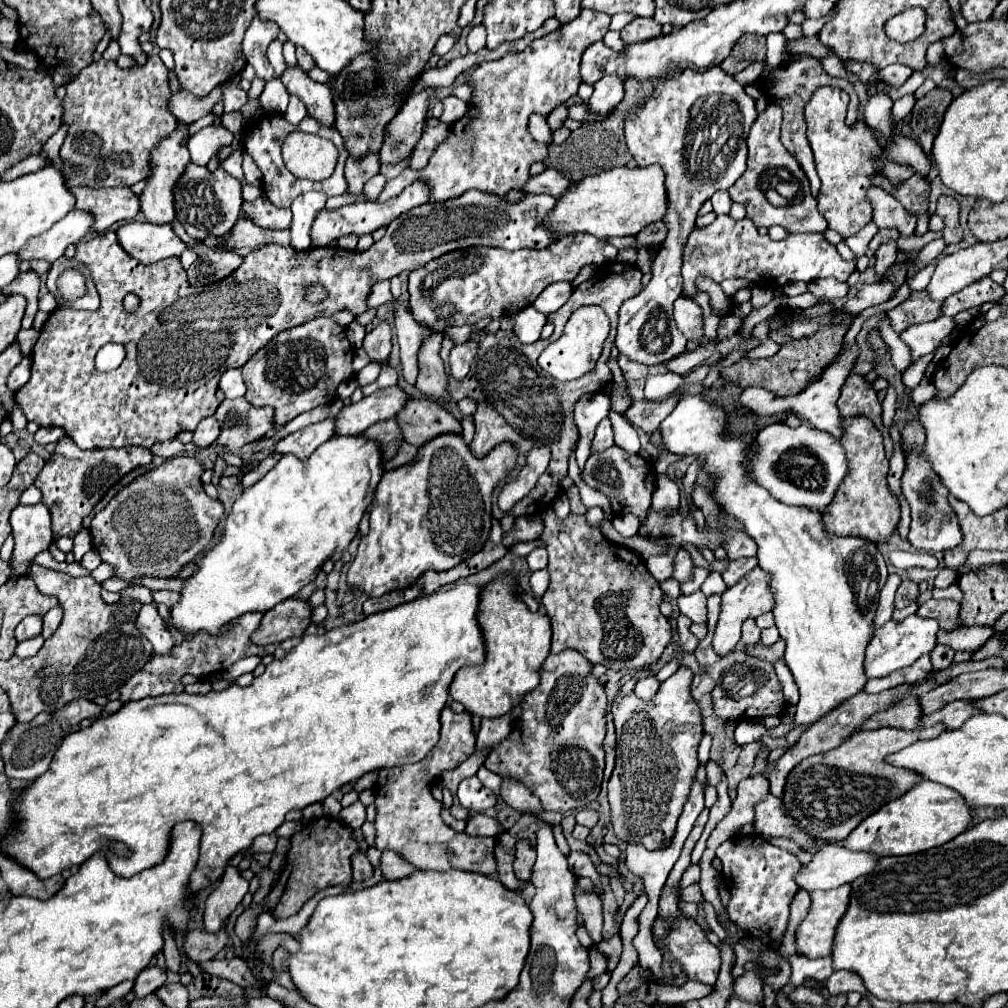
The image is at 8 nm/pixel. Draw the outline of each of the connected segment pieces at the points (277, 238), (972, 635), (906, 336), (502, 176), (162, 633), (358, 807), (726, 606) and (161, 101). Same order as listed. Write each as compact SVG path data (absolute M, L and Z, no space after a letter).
M243 217L237 219L233 229L227 233L229 239L221 245L225 249L259 249L261 245L279 243L289 245L289 231L287 229L261 229L257 225L251 225L251 221L245 221Z
M963 627L963 629L953 629L953 631L941 629L937 633L937 643L947 645L955 651L975 653L987 643L991 635L993 635L991 627Z
M939 317L929 323L913 325L901 333L901 339L911 347L913 359L917 361L925 353L931 353L933 349L939 347L941 339L949 335L955 329L955 323L951 317Z
M583 9L575 21L561 25L561 29L545 35L543 39L535 39L525 51L511 53L511 55L505 55L497 61L481 63L475 69L471 69L467 73L467 83L473 87L473 95L467 103L467 113L451 125L447 139L433 151L429 163L421 171L405 169L386 183L383 192L375 202L384 203L399 195L415 179L429 181L431 201L447 201L447 199L453 199L469 189L479 189L479 191L495 193L501 197L507 195L513 187L519 189L529 177L531 163L543 161L547 157L547 145L537 143L527 129L529 117L533 113L547 117L555 107L559 107L561 103L565 103L569 97L573 97L577 93L577 89L581 85L581 75L579 75L581 55L593 41L603 39L603 35L609 31L609 23L611 23L609 15L599 13L599 11L591 11L591 9Z
M155 603L141 607L141 611L139 611L139 615L137 615L135 627L151 641L153 651L155 651L157 655L165 655L165 653L171 651L173 639L171 639L169 631L165 629L165 621L159 617Z
M355 801L353 805L341 809L339 821L349 829L359 829L365 821L365 805L361 801Z
M755 567L753 571L749 571L745 577L739 579L739 583L735 583L733 587L729 587L723 595L721 595L721 615L719 615L719 623L717 623L717 631L713 637L713 649L719 655L725 655L729 651L735 649L739 637L741 637L741 625L745 619L749 617L759 617L763 613L769 613L773 609L773 595L769 593L769 577L765 577L765 571Z
M151 55L141 69L119 69L115 61L105 59L81 69L77 79L67 85L67 95L61 101L61 123L69 127L59 153L63 159L59 171L65 185L69 189L79 185L131 187L145 179L153 147L177 125L177 119L167 109L169 97L169 71L159 55Z

